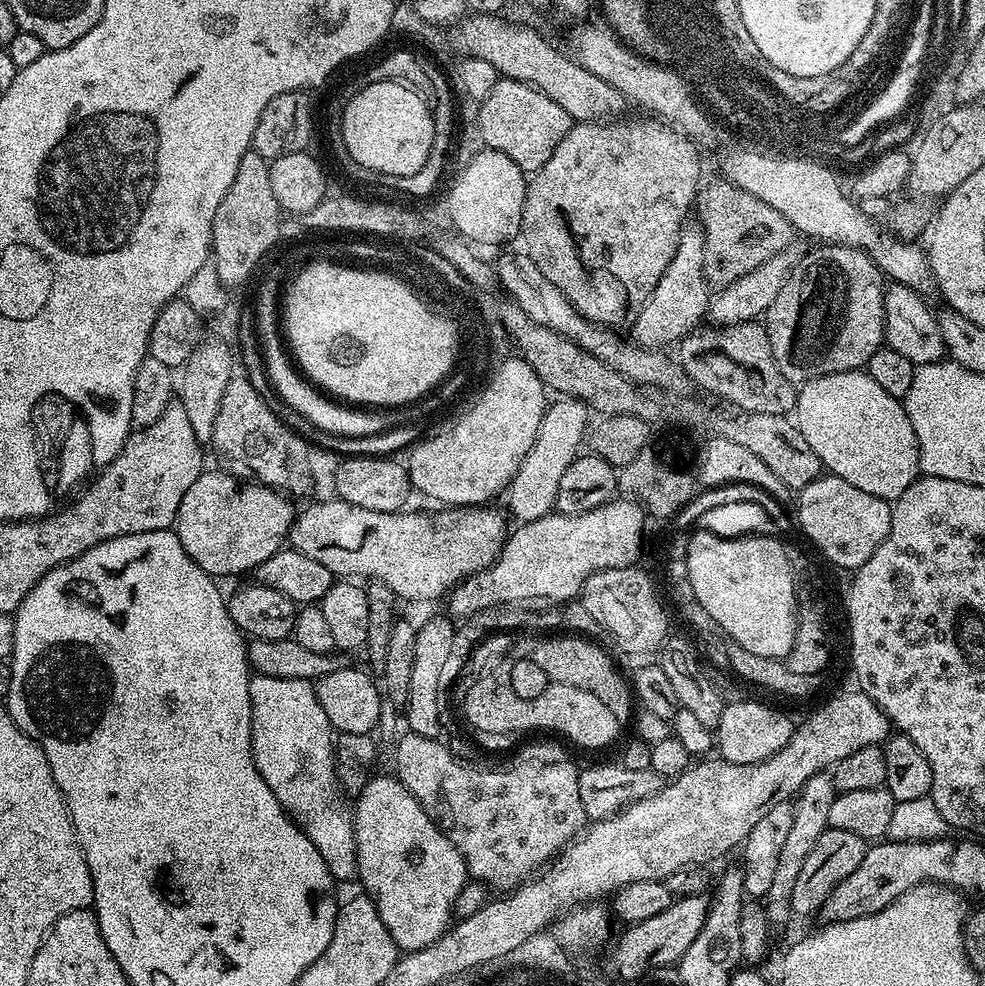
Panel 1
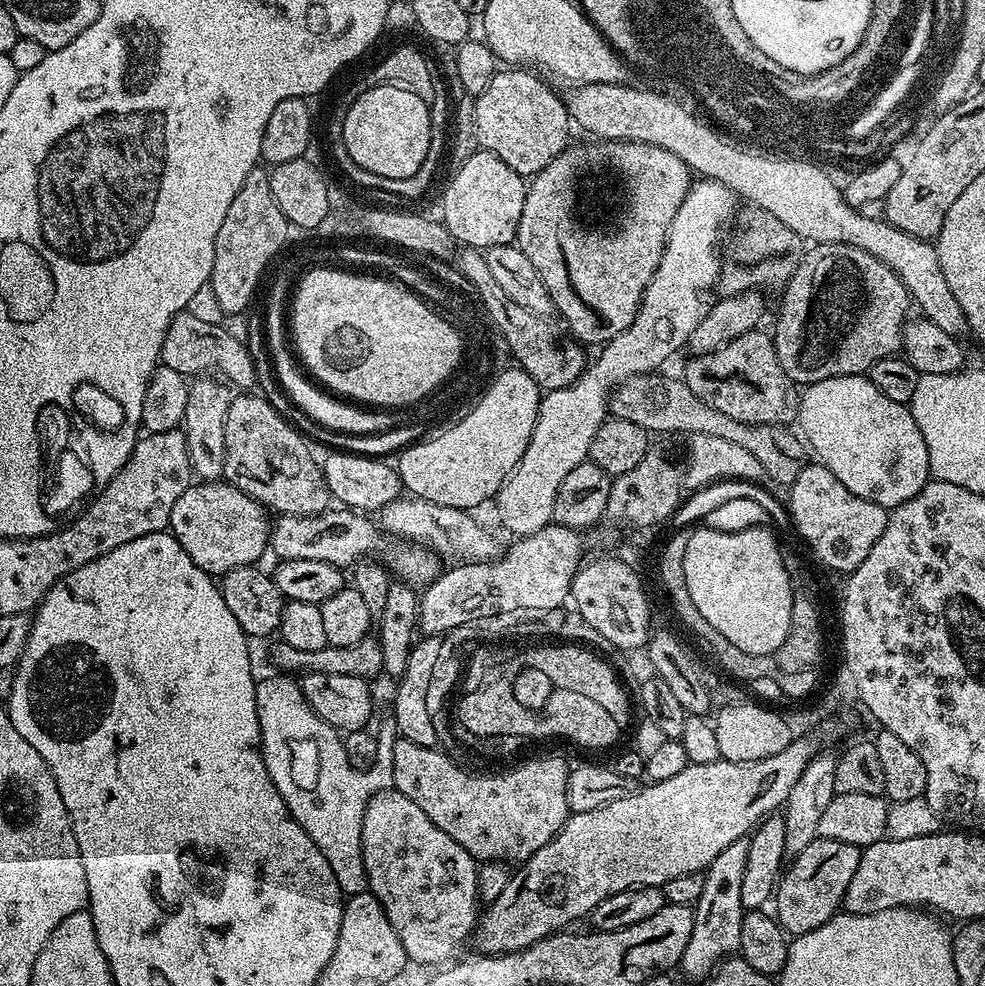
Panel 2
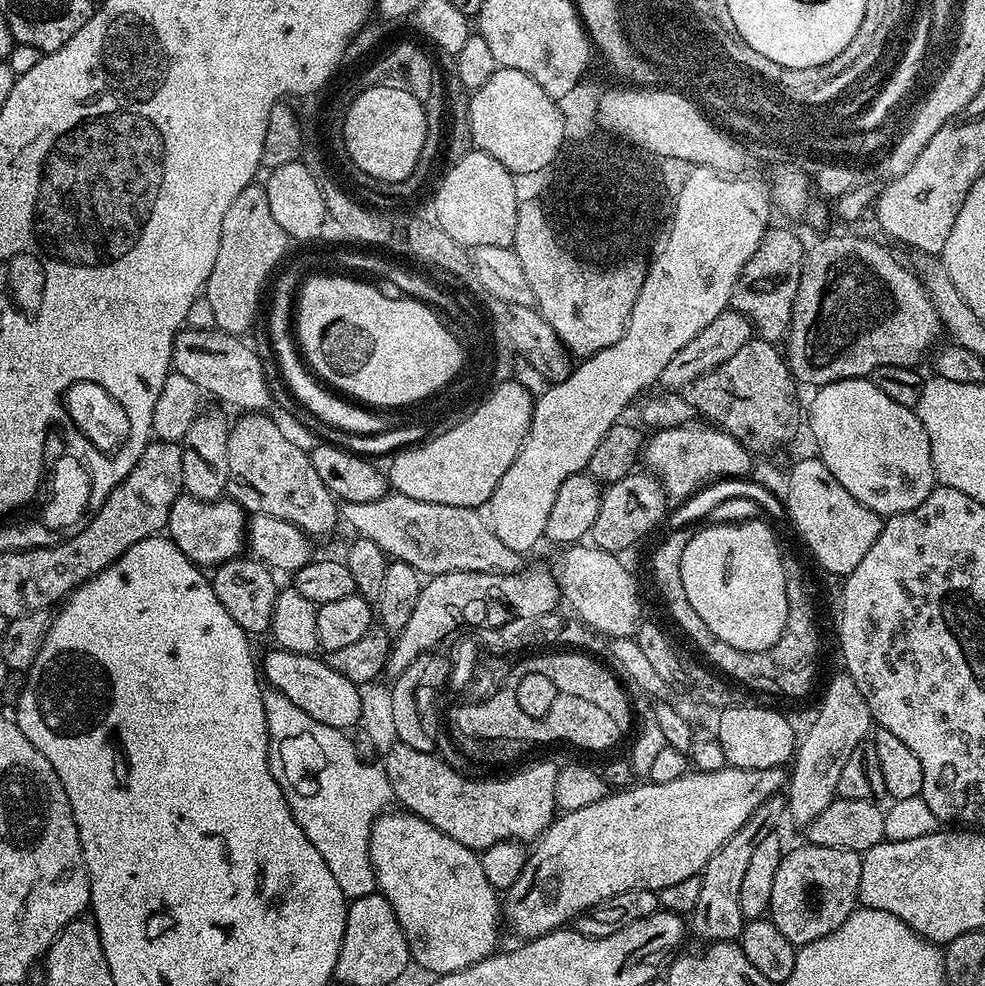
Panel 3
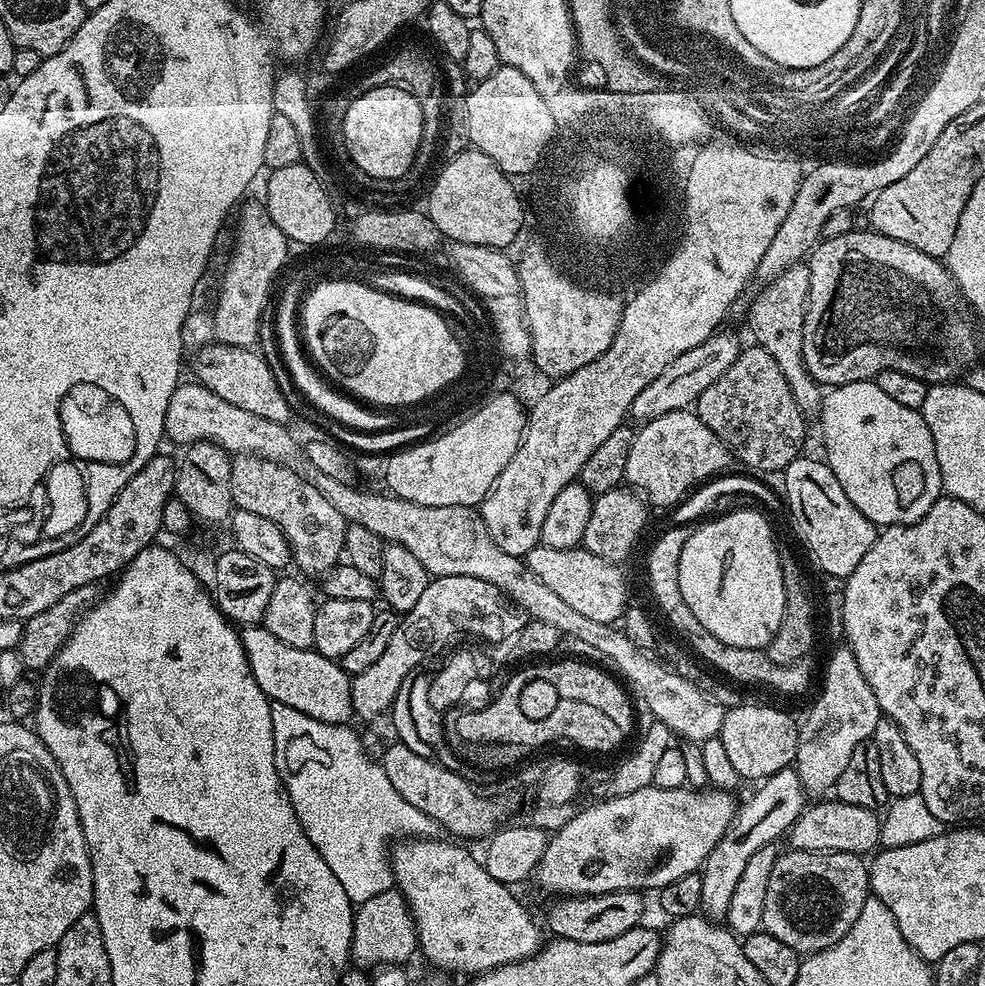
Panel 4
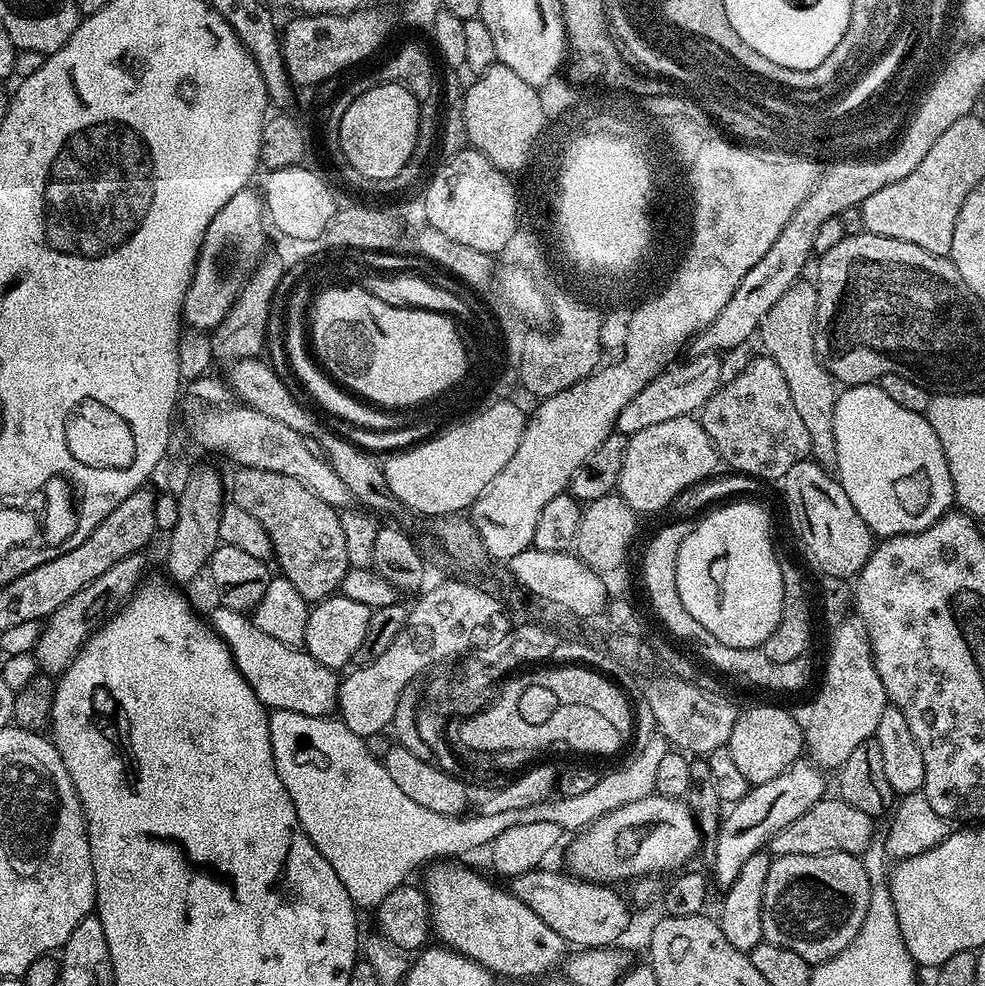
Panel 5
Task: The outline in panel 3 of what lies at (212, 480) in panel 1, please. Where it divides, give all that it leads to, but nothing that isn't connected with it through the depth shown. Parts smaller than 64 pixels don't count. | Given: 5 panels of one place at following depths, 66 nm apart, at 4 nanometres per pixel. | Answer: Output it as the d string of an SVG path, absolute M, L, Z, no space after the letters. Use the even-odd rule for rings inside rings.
M182 494L174 502L174 506L170 506L166 535L169 540L175 542L178 550L182 550L182 554L186 554L186 558L190 558L195 564L225 564L227 560L233 560L245 551L246 513L231 498L199 500Z

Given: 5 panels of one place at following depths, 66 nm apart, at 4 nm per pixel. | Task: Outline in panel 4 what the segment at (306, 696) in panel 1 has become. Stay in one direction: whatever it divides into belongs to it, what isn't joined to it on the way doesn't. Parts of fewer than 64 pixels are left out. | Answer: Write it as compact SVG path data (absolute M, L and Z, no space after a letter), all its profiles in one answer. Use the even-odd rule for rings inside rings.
M273 704L272 721L276 773L282 778L306 838L314 842L314 850L322 854L334 878L338 878L342 890L346 890L346 898L350 898L353 906L359 906L393 887L390 845L401 838L439 837L442 832L440 825L430 818L430 814L422 814L422 810L410 806L410 802L394 790L390 778L386 778L383 763L372 761L373 757L364 748L364 740L356 737L352 726L318 722L318 718L302 714L302 710L281 704Z

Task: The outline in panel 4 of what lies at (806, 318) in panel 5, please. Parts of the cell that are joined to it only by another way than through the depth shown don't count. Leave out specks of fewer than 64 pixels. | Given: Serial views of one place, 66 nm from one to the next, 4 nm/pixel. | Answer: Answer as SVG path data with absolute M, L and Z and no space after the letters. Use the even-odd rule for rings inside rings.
M801 262L790 266L780 276L775 276L771 282L764 287L760 293L752 300L752 305L748 308L748 328L752 331L755 347L764 348L782 370L791 393L795 396L796 405L806 414L815 413L822 399L822 388L806 370L805 360L802 358L802 326L806 318L806 302L810 294L810 270L807 263Z

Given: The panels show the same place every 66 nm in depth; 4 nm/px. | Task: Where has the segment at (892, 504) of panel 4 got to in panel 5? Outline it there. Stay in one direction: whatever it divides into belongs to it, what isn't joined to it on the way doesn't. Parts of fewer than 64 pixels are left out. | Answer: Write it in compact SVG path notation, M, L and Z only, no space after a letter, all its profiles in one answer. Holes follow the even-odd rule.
M854 384L845 387L837 395L833 414L834 442L837 444L835 475L840 481L850 506L858 510L862 522L866 522L873 537L887 538L914 534L926 530L938 522L953 507L954 482L950 478L950 466L946 466L946 454L934 426L927 415L914 410L902 410L875 384Z

